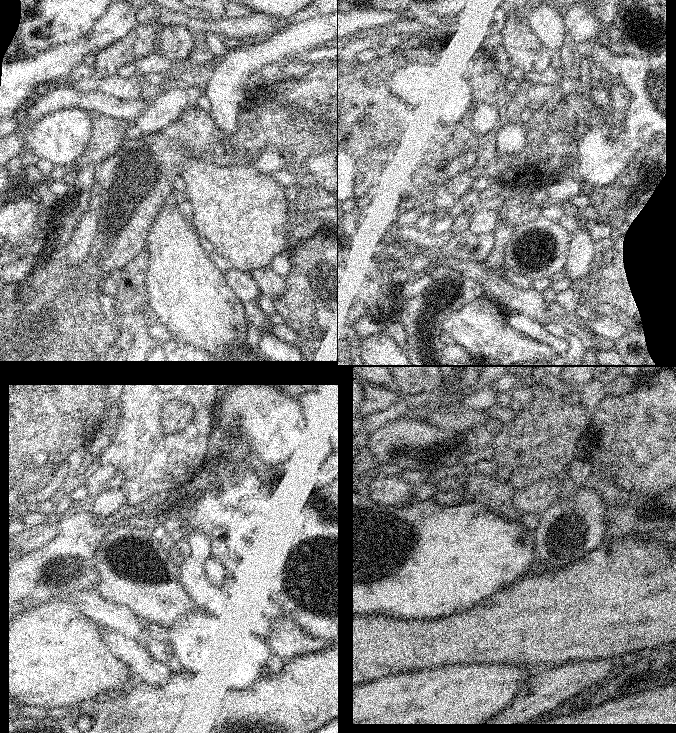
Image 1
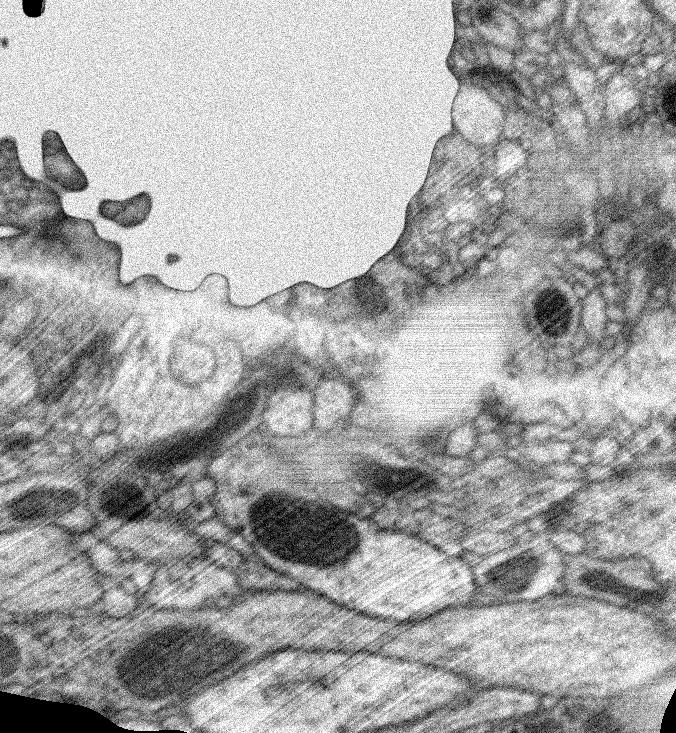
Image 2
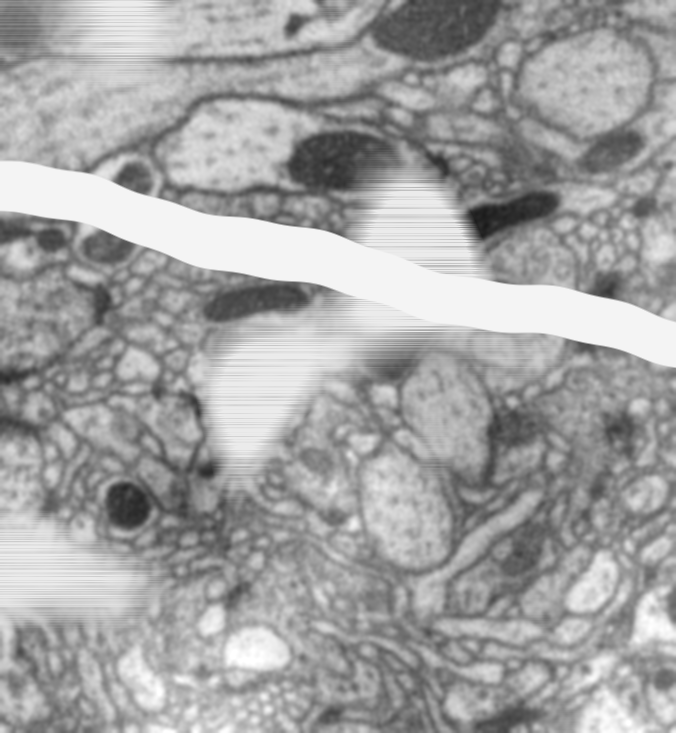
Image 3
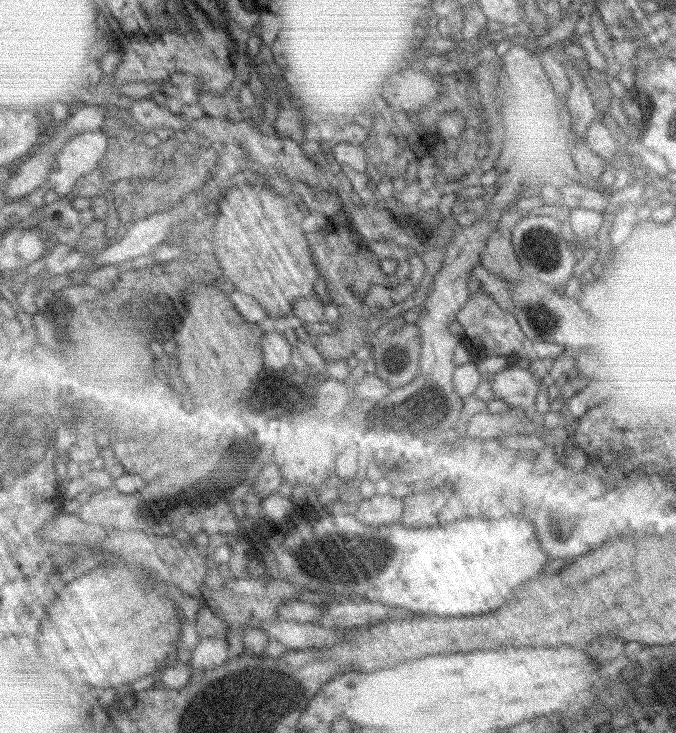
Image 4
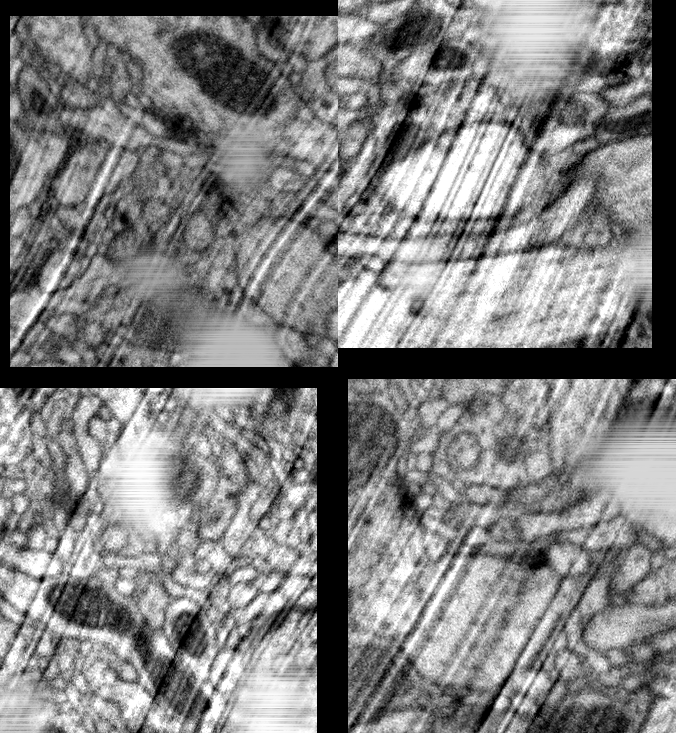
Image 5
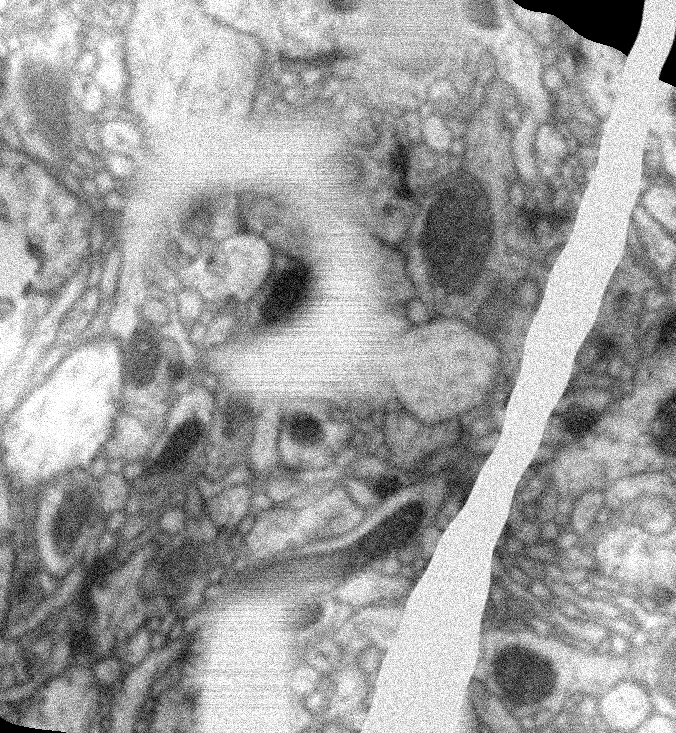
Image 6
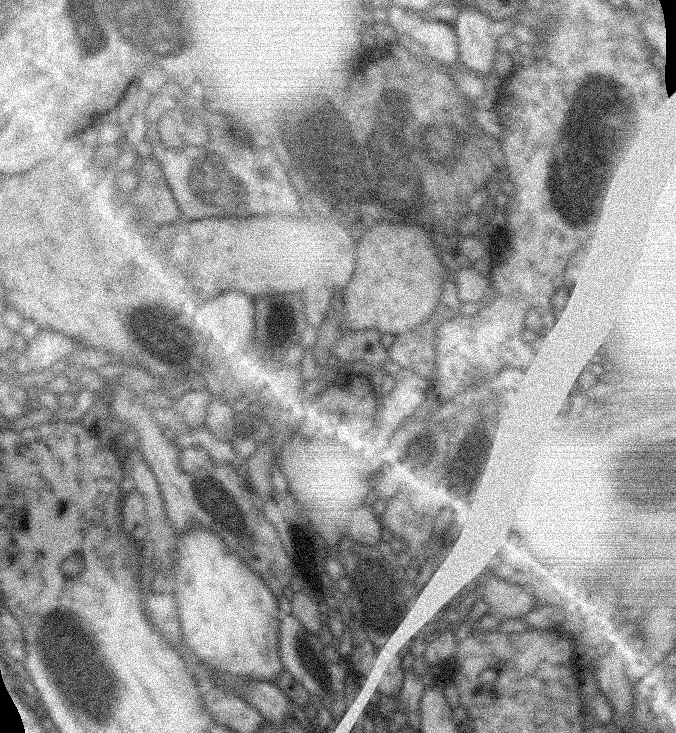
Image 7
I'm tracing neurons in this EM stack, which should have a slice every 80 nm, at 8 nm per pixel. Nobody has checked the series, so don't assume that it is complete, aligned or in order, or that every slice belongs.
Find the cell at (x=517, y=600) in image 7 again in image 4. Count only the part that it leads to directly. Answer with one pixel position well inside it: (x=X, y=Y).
(x=593, y=298)

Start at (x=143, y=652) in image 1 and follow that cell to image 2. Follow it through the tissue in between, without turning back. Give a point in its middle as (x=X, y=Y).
(x=121, y=605)

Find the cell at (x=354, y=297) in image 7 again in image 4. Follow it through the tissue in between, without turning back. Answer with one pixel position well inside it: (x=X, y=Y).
(x=261, y=240)

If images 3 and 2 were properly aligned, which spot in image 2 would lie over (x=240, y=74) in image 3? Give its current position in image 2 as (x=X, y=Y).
(x=386, y=639)

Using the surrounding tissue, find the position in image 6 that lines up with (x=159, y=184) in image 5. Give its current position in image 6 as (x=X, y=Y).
(x=630, y=280)

